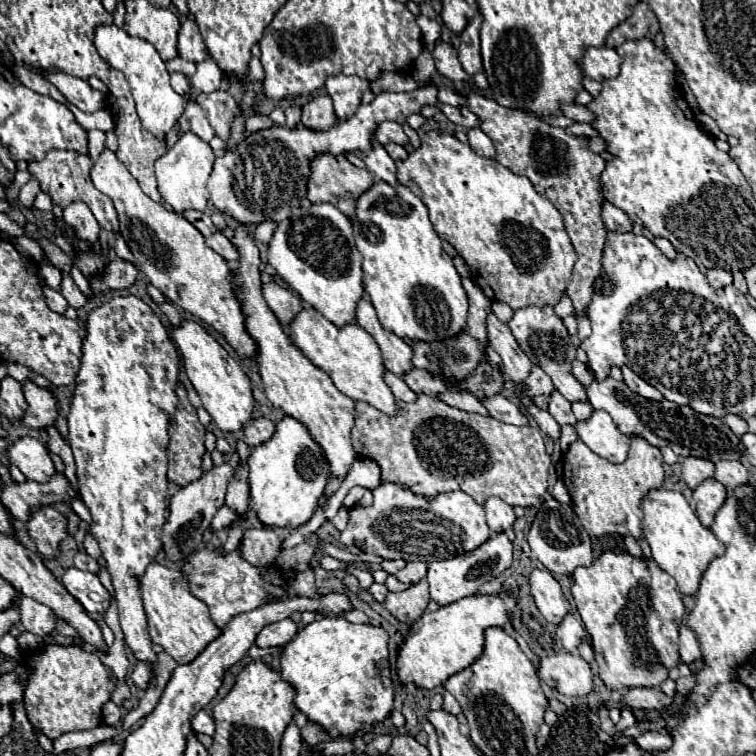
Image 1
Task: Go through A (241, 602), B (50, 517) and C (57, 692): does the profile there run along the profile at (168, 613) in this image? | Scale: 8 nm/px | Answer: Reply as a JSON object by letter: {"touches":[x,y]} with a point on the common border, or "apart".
{"A":{"touches":[200,600]},"B":"apart","C":"apart"}

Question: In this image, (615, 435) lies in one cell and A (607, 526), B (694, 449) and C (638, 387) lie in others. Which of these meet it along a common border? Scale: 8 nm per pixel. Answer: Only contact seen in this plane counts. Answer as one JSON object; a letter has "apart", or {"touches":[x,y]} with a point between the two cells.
{"A":{"touches":[602,456]},"B":{"touches":[613,421]},"C":"apart"}

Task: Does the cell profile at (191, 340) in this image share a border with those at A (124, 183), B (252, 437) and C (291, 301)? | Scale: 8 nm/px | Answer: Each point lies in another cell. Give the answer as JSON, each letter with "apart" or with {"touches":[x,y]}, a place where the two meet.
{"A":{"touches":[198,320]},"B":{"touches":[246,424]},"C":"apart"}

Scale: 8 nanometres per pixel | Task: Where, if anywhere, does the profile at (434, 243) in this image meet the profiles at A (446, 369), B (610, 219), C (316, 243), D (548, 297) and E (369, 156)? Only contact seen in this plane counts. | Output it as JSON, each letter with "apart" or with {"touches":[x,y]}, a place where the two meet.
{"A":{"touches":[437,341]},"B":"apart","C":{"touches":[360,254]},"D":{"touches":[424,204]},"E":{"touches":[386,182]}}

